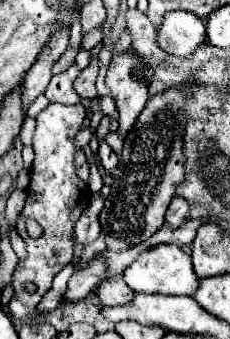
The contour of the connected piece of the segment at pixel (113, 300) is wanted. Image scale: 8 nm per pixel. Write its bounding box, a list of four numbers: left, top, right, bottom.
[97,279,133,307]

